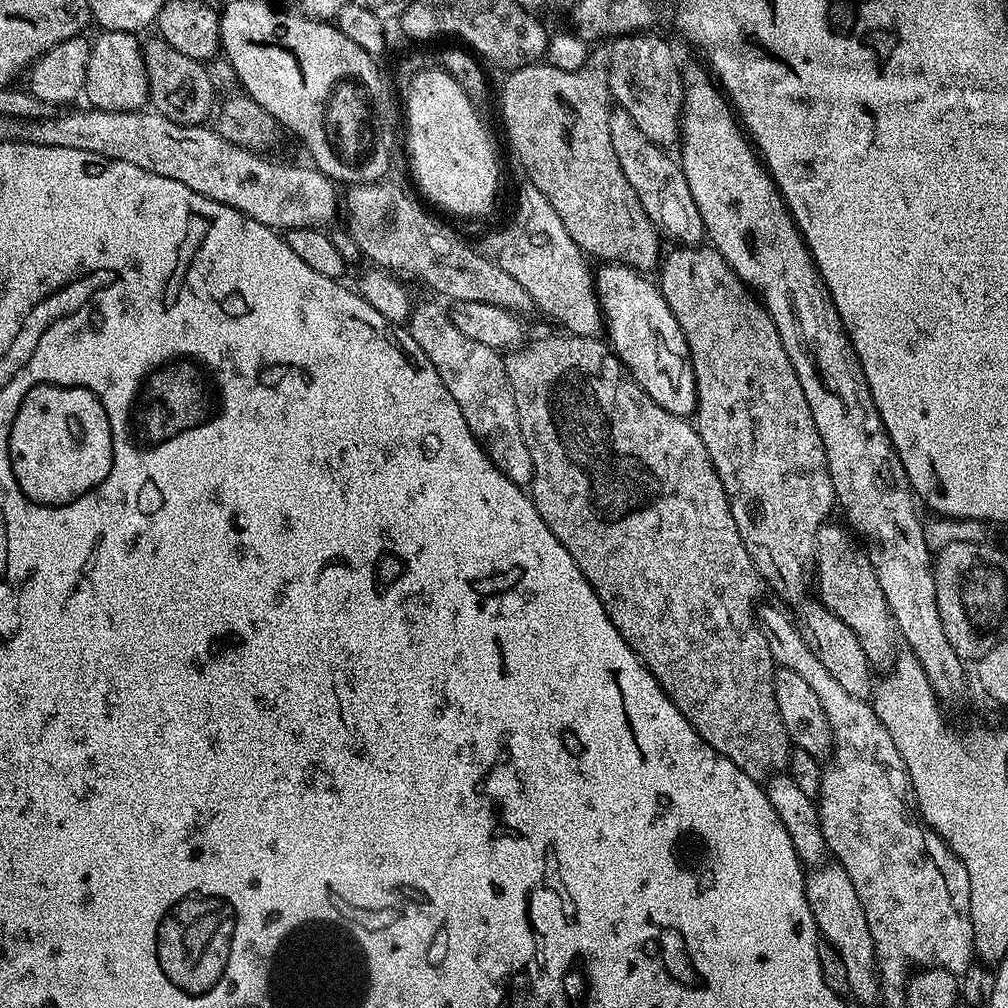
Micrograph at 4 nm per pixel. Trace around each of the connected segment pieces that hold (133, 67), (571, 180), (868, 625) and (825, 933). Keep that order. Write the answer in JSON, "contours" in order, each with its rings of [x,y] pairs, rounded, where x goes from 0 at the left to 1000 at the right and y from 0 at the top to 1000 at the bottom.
{"contours":[[[[113,30],[100,31],[96,40],[90,41],[89,65],[85,65],[82,94],[87,95],[91,107],[106,111],[137,111],[148,102],[147,74],[143,64],[143,49],[132,33]]],[[[602,51],[583,54],[580,63],[573,69],[554,69],[554,65],[543,62],[526,63],[521,70],[511,70],[499,76],[504,91],[496,95],[496,111],[500,114],[500,131],[504,134],[504,143],[512,154],[514,162],[520,166],[523,182],[529,183],[554,208],[562,232],[569,236],[576,250],[592,259],[604,262],[619,262],[632,270],[646,271],[657,257],[657,235],[645,220],[633,192],[625,188],[617,165],[613,165],[613,156],[605,142],[605,94],[603,87]]],[[[818,518],[810,531],[810,551],[808,553],[808,587],[847,629],[851,629],[851,637],[855,637],[855,645],[859,645],[859,653],[866,661],[884,660],[890,646],[890,632],[887,630],[885,606],[881,604],[879,589],[875,589],[875,581],[871,581],[871,569],[867,569],[867,562],[863,558],[860,547],[851,539],[850,533],[840,523],[832,524],[826,518]]],[[[833,856],[823,857],[807,860],[798,874],[798,885],[802,888],[802,898],[808,907],[810,924],[820,936],[827,938],[827,942],[831,942],[831,946],[835,946],[843,988],[853,996],[865,996],[868,992],[870,995],[874,991],[875,981],[865,924],[859,915],[855,895],[847,883],[847,875],[843,875],[843,867],[839,867]]]]}

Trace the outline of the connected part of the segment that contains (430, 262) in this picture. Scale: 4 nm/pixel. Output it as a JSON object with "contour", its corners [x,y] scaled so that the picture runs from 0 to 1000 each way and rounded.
{"contour":[[[380,178],[371,183],[351,183],[342,189],[345,191],[342,194],[340,191],[339,194],[339,210],[340,213],[341,210],[345,213],[343,229],[349,233],[351,240],[355,240],[358,255],[362,259],[365,257],[372,265],[402,279],[414,278],[415,281],[430,286],[435,293],[441,294],[444,300],[482,300],[486,304],[501,306],[503,310],[513,312],[529,309],[530,303],[526,292],[522,292],[522,288],[518,288],[518,283],[510,276],[506,276],[506,272],[502,272],[498,264],[485,258],[479,249],[472,247],[471,250],[446,223],[439,222],[433,214],[428,214],[424,210],[426,207],[416,197],[408,198],[395,184],[385,182],[384,178]]]}

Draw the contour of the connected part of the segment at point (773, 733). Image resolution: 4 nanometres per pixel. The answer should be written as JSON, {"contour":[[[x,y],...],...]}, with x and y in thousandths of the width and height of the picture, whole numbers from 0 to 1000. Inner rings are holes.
{"contour":[[[566,331],[555,332],[556,333],[544,333],[541,337],[532,337],[529,341],[527,341],[527,339],[521,340],[517,344],[507,346],[507,348],[500,353],[502,375],[508,384],[510,403],[514,407],[514,423],[518,423],[518,435],[521,437],[522,442],[526,446],[526,454],[530,458],[530,470],[528,471],[528,478],[526,481],[526,491],[530,498],[530,502],[534,506],[534,510],[538,510],[538,518],[542,518],[542,522],[546,522],[550,534],[554,534],[554,538],[558,538],[558,542],[562,542],[565,554],[569,554],[573,565],[577,565],[581,577],[585,577],[589,589],[593,589],[593,597],[597,597],[597,601],[601,605],[605,617],[613,625],[613,629],[617,629],[617,633],[623,638],[625,645],[629,645],[629,649],[639,658],[643,668],[655,678],[655,684],[663,689],[663,694],[669,696],[669,700],[673,700],[675,707],[683,713],[685,720],[688,720],[690,727],[692,727],[701,738],[708,740],[708,744],[712,744],[712,748],[724,752],[724,756],[728,756],[728,760],[735,762],[743,772],[751,776],[761,775],[763,772],[777,767],[779,763],[783,761],[788,739],[786,735],[783,734],[780,720],[777,718],[776,710],[772,704],[772,696],[769,695],[768,673],[772,660],[764,649],[764,641],[760,637],[758,626],[754,623],[754,616],[750,614],[751,600],[749,598],[746,599],[746,594],[749,593],[750,586],[752,586],[753,583],[756,583],[756,572],[754,568],[750,566],[748,558],[744,554],[744,550],[740,546],[740,542],[732,530],[732,522],[728,518],[728,510],[724,506],[722,490],[716,482],[716,478],[712,474],[708,462],[704,458],[704,450],[700,450],[700,442],[696,442],[696,435],[690,430],[689,420],[688,420],[686,416],[678,413],[665,411],[665,407],[657,407],[657,403],[653,403],[653,399],[649,399],[645,395],[645,391],[641,391],[641,387],[637,387],[637,383],[633,383],[633,379],[623,369],[623,364],[610,353],[606,344],[604,344],[598,336],[589,333],[569,333]]]}

